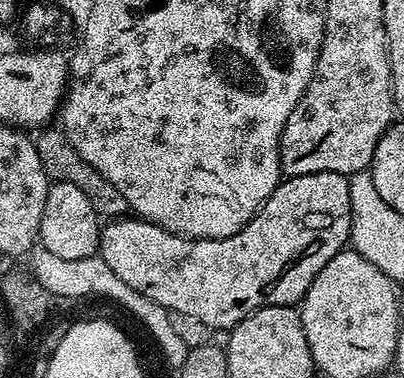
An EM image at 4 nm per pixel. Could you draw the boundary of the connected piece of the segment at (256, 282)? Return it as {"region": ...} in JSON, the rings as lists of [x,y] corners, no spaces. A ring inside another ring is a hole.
{"region":[[[318,172],[317,174],[286,177],[286,179],[275,187],[271,197],[259,207],[258,212],[255,213],[255,217],[248,224],[245,224],[241,231],[229,238],[221,238],[220,240],[189,240],[185,236],[178,236],[161,226],[157,226],[150,220],[142,218],[115,218],[102,225],[99,233],[98,255],[103,257],[105,266],[109,266],[109,270],[113,270],[113,274],[117,274],[117,278],[121,278],[121,282],[125,282],[125,286],[137,290],[145,298],[149,298],[153,303],[158,304],[160,308],[166,308],[172,313],[180,312],[178,314],[180,317],[201,322],[205,326],[209,326],[212,330],[219,330],[219,328],[230,330],[235,325],[241,323],[247,316],[251,316],[254,312],[262,308],[272,308],[273,306],[285,308],[298,305],[302,301],[303,295],[309,290],[313,278],[317,278],[319,271],[335,255],[344,251],[350,235],[351,207],[349,206],[348,177],[342,176],[339,172]]]}

